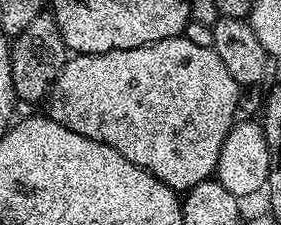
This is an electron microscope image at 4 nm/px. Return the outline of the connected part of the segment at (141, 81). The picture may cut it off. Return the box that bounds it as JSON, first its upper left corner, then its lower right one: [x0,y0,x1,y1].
[45,36,240,192]

